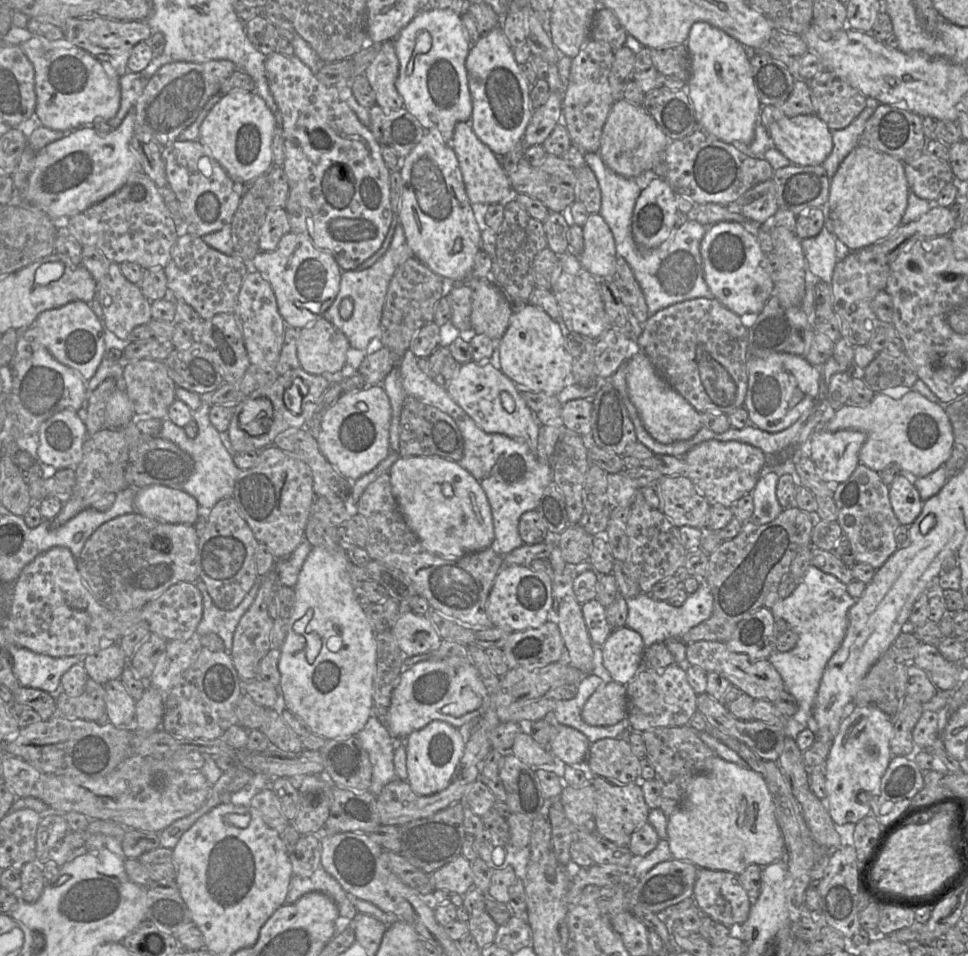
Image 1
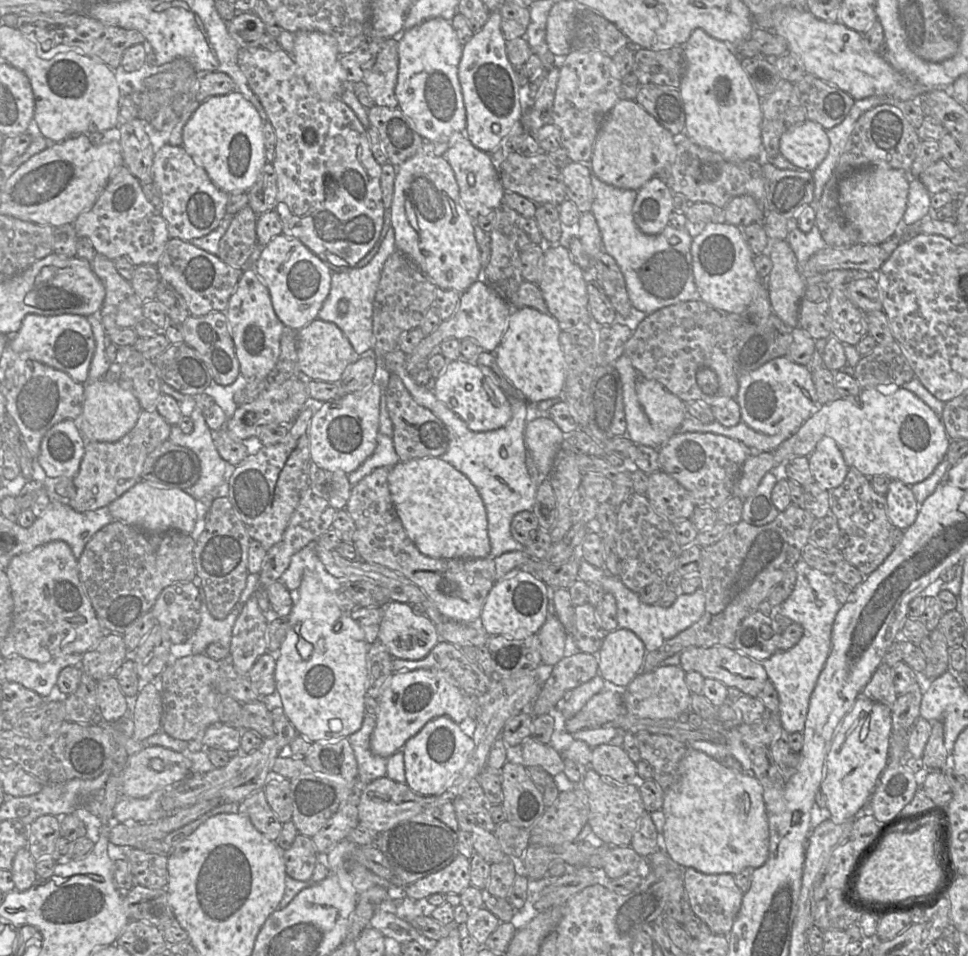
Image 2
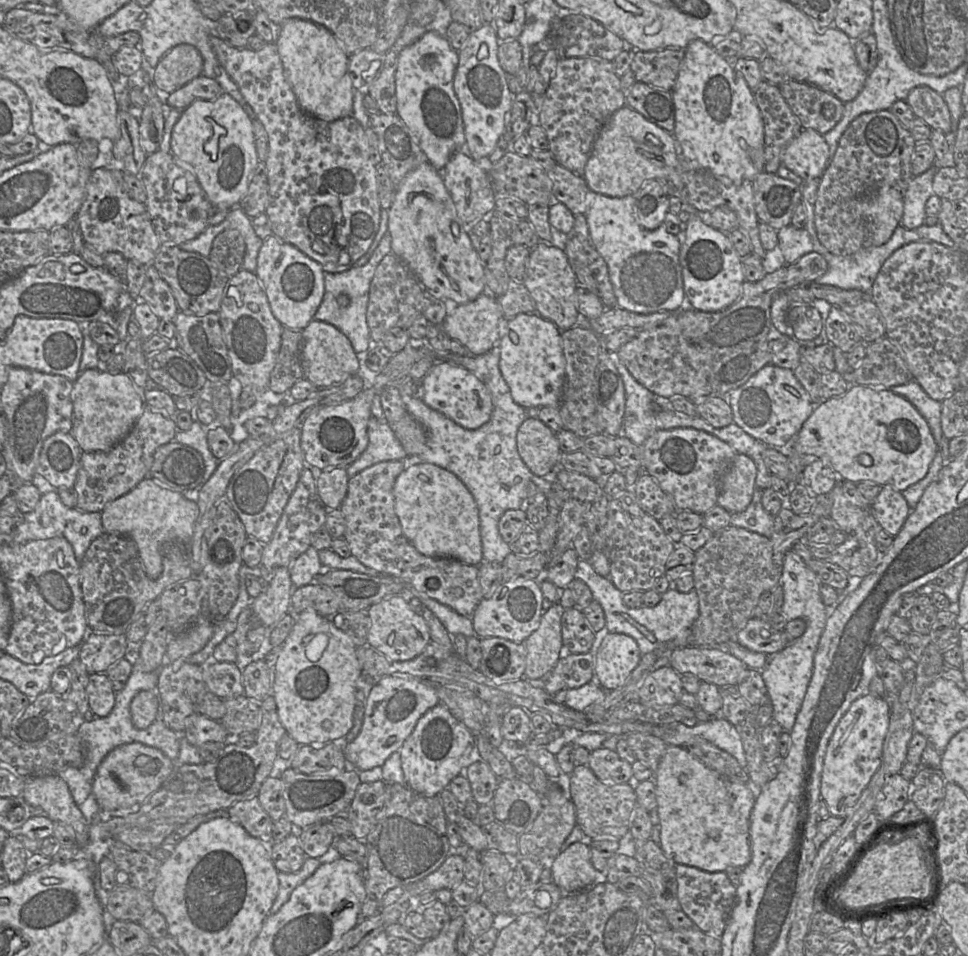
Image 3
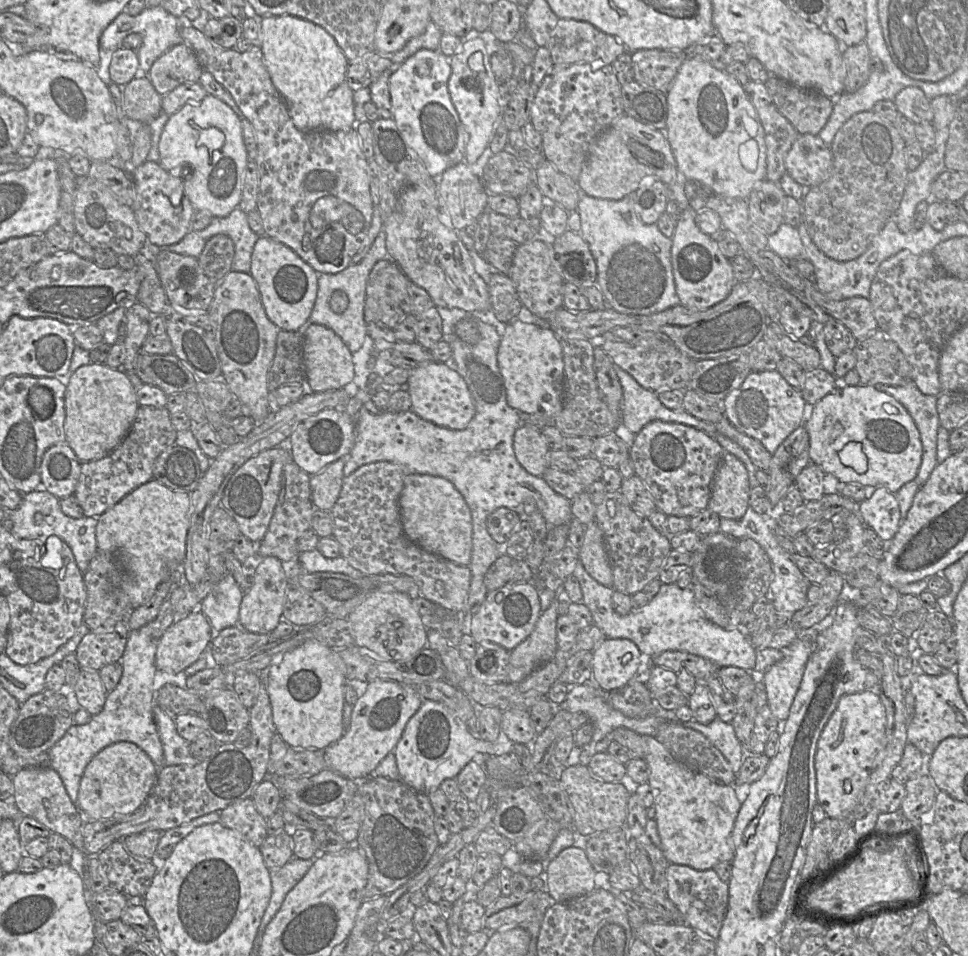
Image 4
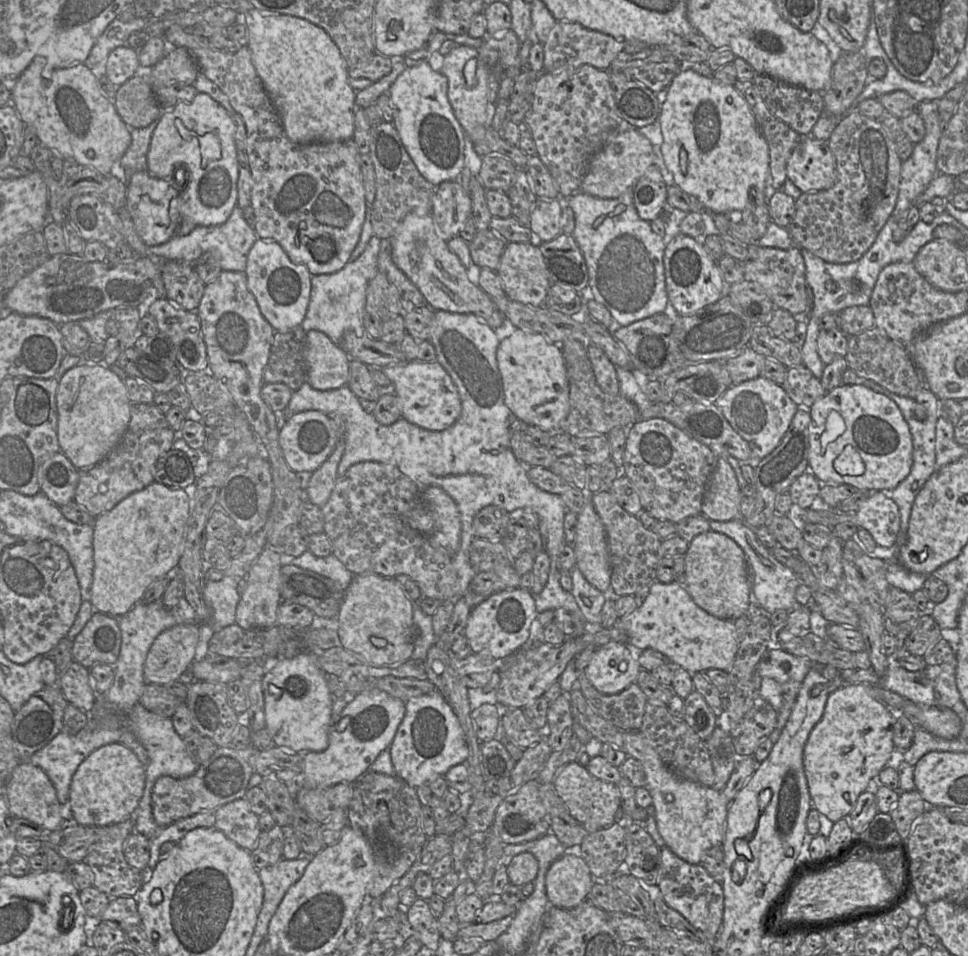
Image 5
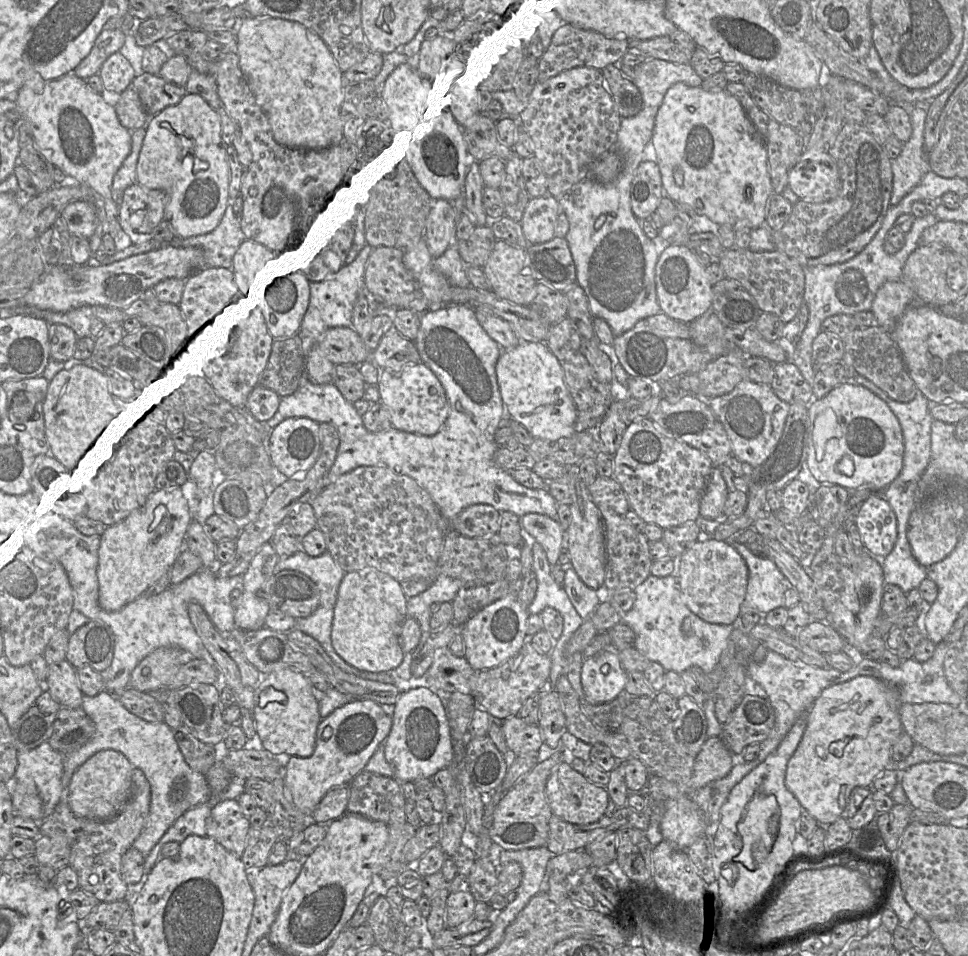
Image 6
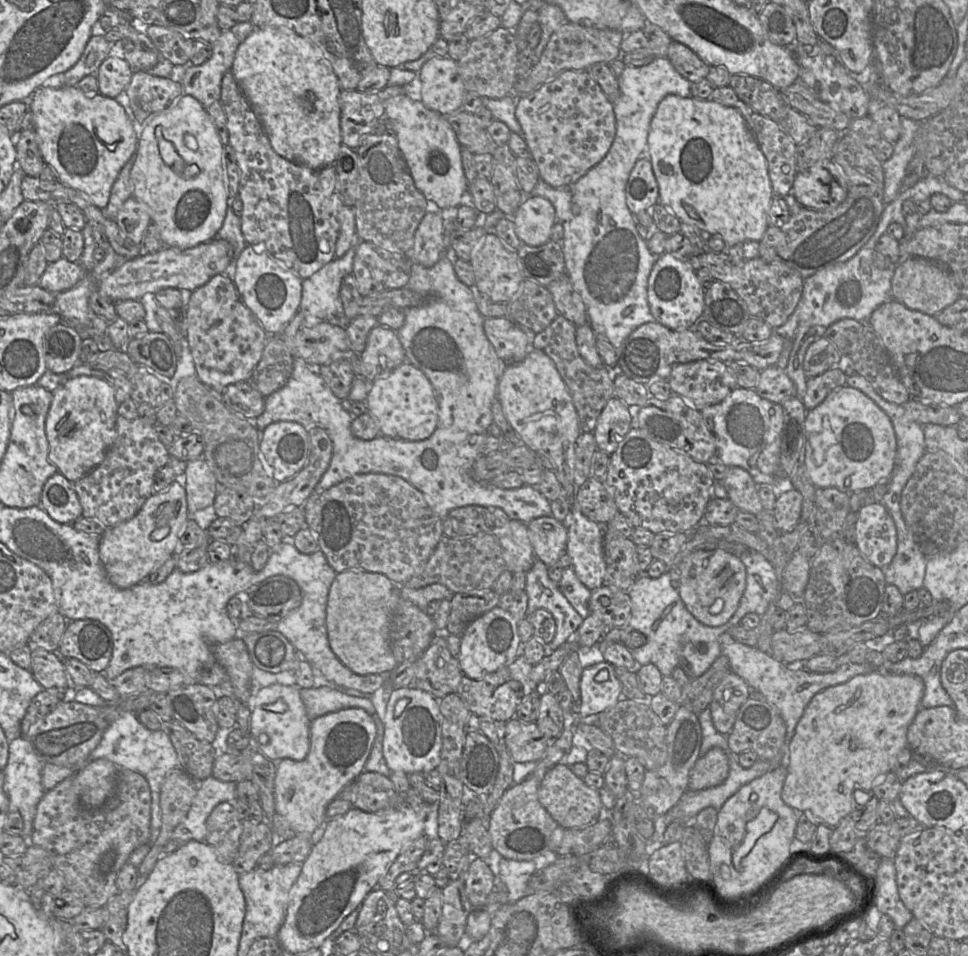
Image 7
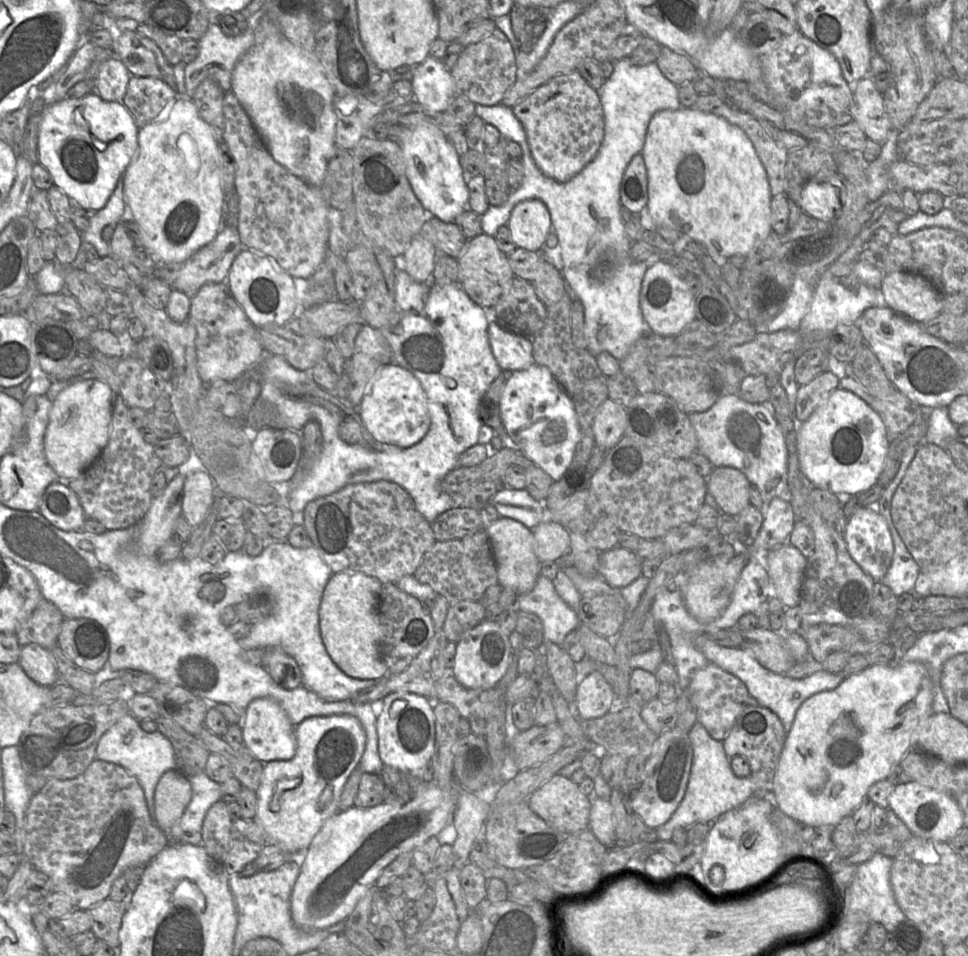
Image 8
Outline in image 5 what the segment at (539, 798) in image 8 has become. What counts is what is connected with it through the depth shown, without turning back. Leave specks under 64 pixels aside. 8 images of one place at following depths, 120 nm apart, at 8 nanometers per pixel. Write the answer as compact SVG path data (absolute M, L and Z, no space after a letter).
M570 762L556 774L553 785L565 803L570 815L589 832L607 828L618 821L621 810L621 794L616 784L605 782L591 775L587 767Z

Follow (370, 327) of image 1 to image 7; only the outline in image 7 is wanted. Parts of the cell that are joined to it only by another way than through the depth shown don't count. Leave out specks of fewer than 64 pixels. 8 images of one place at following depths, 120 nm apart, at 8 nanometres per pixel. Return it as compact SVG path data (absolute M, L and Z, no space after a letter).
M352 246L342 258L333 259L314 275L302 280L302 295L299 310L306 327L313 327L330 319L337 313L344 313L339 295L340 285L343 278L352 273L355 252L356 247Z

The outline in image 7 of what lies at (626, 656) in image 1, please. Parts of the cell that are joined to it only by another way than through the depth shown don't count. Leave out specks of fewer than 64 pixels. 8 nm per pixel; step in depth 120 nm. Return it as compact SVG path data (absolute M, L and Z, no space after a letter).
M603 661L584 668L580 679L580 718L598 714L613 708L622 698L622 685L615 674L615 667Z

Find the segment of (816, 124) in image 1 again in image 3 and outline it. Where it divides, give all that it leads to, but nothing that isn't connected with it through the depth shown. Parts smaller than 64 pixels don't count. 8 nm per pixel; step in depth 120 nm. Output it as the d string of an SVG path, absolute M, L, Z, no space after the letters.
M802 129L782 153L782 163L804 180L820 179L829 162L829 146L814 129Z

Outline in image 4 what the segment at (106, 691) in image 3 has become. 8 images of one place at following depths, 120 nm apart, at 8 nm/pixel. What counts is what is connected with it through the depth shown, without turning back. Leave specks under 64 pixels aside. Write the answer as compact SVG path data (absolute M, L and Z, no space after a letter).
M81 669L73 693L79 705L91 716L102 711L108 694L98 671L88 669Z

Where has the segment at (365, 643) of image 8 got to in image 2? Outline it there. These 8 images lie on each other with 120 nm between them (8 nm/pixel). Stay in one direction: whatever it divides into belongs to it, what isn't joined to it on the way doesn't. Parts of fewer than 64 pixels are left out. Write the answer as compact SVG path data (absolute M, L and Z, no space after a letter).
M389 601L382 608L382 620L379 627L380 641L393 656L404 660L419 660L424 658L439 642L438 626L427 615L416 614L409 603Z

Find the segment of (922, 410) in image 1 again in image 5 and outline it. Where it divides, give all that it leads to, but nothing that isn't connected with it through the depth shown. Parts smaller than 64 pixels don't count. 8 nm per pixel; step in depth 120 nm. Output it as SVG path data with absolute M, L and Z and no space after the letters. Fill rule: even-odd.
M844 384L833 388L831 391L827 392L823 397L816 400L811 407L800 407L800 408L810 408L809 414L810 414L810 424L809 424L809 465L813 469L813 475L820 481L827 482L828 485L837 485L837 484L849 484L853 487L857 488L858 490L868 490L868 489L877 489L877 490L893 490L897 487L897 485L902 482L909 474L912 466L912 450L913 450L913 443L912 443L912 436L908 427L907 422L905 421L899 407L897 404L888 398L887 396L880 394L878 392L875 392L871 388L859 385L859 384ZM719 457L703 498L701 513L709 520L729 521L740 517L741 488L734 469Z

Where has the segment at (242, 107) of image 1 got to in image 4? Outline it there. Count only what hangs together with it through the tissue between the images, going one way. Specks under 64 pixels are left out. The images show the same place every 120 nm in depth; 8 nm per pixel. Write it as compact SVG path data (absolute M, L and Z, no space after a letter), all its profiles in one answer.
M207 94L200 102L186 103L169 115L158 149L159 164L165 170L170 171L177 166L190 167L185 192L196 211L208 211L213 217L224 217L238 208L248 156L241 121L222 100Z

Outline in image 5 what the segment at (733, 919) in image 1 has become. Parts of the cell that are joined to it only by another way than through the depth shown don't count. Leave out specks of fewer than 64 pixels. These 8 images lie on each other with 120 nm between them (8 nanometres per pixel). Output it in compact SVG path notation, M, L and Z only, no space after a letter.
M664 846L661 849L661 866L657 886L651 890L669 907L680 913L693 927L702 931L710 939L716 938L723 920L723 887L702 865L687 863L676 856L670 848Z

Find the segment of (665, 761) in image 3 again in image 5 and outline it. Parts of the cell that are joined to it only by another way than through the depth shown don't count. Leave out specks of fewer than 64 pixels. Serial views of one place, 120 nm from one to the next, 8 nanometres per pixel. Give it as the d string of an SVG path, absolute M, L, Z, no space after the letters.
M640 732L623 733L623 750L628 757L638 760L646 775L646 788L655 807L658 832L665 846L690 864L698 865L710 848L721 845L725 833L728 801L722 791L678 778L663 764L657 752L648 745Z

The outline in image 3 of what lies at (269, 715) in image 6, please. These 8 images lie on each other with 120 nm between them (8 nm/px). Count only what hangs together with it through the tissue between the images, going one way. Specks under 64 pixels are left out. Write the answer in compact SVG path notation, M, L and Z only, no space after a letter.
M313 608L297 615L287 639L280 648L273 648L266 660L274 666L272 696L275 699L278 717L286 730L300 746L317 747L330 742L346 745L345 736L353 727L356 704L356 681L362 669L356 655L357 647L350 636L334 626L327 617L320 616Z

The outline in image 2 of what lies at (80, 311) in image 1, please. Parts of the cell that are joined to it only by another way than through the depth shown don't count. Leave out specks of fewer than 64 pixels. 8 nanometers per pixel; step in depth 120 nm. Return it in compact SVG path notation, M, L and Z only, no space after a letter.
M27 314L18 332L9 338L7 347L15 354L28 352L32 359L65 372L77 383L85 383L89 379L89 368L96 344L87 316Z

